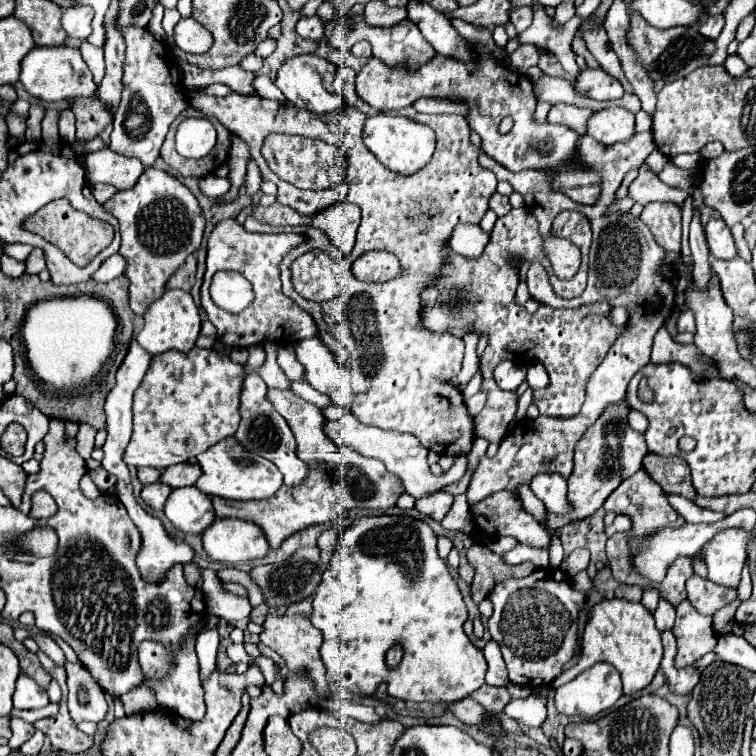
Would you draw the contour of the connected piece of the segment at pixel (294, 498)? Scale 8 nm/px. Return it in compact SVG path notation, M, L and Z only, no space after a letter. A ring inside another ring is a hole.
M309 470L305 484L295 486L295 488L287 488L283 484L271 498L265 498L265 500L235 502L235 500L225 500L225 498L219 498L219 496L213 496L211 502L213 502L217 518L243 518L243 520L257 524L265 532L271 548L279 548L279 544L287 536L291 536L293 532L301 530L301 528L307 528L311 524L331 522L339 516L339 508L337 508L335 496L331 492L329 476L325 472L315 472L315 470Z

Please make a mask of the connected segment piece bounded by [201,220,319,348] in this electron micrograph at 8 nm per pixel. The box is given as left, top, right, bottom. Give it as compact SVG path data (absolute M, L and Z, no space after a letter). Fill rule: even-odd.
M223 220L213 228L207 242L207 272L201 286L201 306L207 312L209 322L217 328L217 340L223 346L249 348L273 340L277 344L293 344L319 334L315 320L281 292L279 264L283 256L291 252L291 248L303 244L305 240L307 238L303 234L251 234L235 220ZM219 270L237 270L253 284L255 300L249 308L239 314L229 314L213 304L209 298L209 284L211 276Z

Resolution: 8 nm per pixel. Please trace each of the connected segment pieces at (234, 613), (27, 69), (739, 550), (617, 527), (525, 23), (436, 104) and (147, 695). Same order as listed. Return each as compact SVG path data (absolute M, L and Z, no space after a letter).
M201 568L203 578L203 594L207 602L207 610L227 622L237 622L247 618L251 612L251 604L247 596L237 596L223 588L223 580L217 576L213 568Z
M35 46L25 58L19 82L25 86L25 90L43 100L43 102L59 102L59 100L71 100L75 96L91 96L93 88L87 88L81 92L79 82L75 80L75 70L69 62L69 48L67 46L55 46L55 48L39 48Z
M745 528L721 530L703 548L703 560L709 568L709 580L723 586L737 586L741 578L741 568L747 560L747 544L753 532Z
M619 514L616 516L613 526L607 526L607 528L605 528L605 532L607 532L608 537L611 537L620 532L628 532L631 528L632 522L630 518L628 516Z
M529 6L515 8L515 10L511 12L511 18L509 18L509 20L515 24L517 32L523 32L523 30L527 30L527 28L531 26L531 20L533 20L533 10L531 10Z
M419 98L413 108L421 114L465 114L467 106L453 100L437 100L437 98Z
M137 686L131 692L121 696L123 704L125 704L125 712L127 714L137 714L137 712L145 712L145 710L153 710L157 708L157 700L155 694L147 688L147 686Z

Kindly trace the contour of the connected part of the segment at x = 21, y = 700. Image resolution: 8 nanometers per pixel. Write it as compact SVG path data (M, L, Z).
M21 674L17 680L17 690L13 694L13 706L19 710L33 710L33 708L45 708L49 704L47 692L35 684L29 676Z

